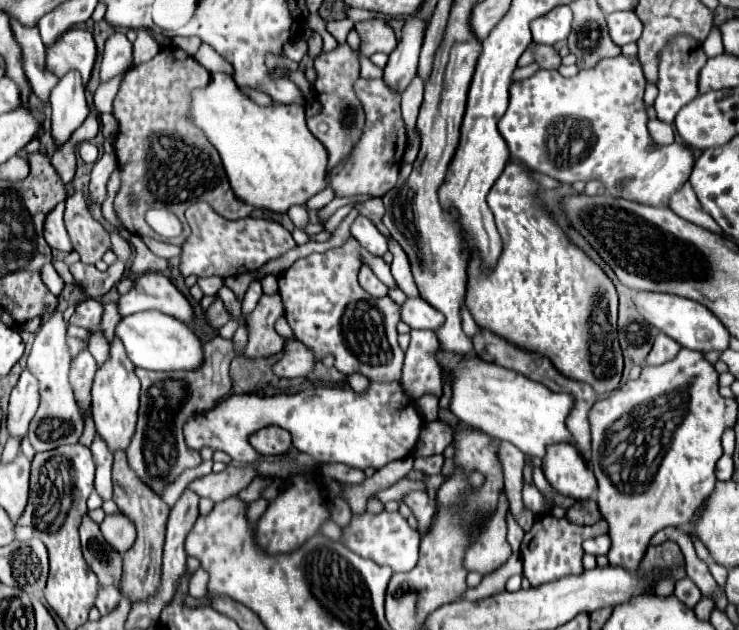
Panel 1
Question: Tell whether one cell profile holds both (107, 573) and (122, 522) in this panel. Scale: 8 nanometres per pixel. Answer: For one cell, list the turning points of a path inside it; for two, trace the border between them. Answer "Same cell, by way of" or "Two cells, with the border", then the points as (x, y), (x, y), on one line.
Two cells, with the border (99, 524), (103, 536), (106, 538), (106, 541), (118, 553), (123, 554)

